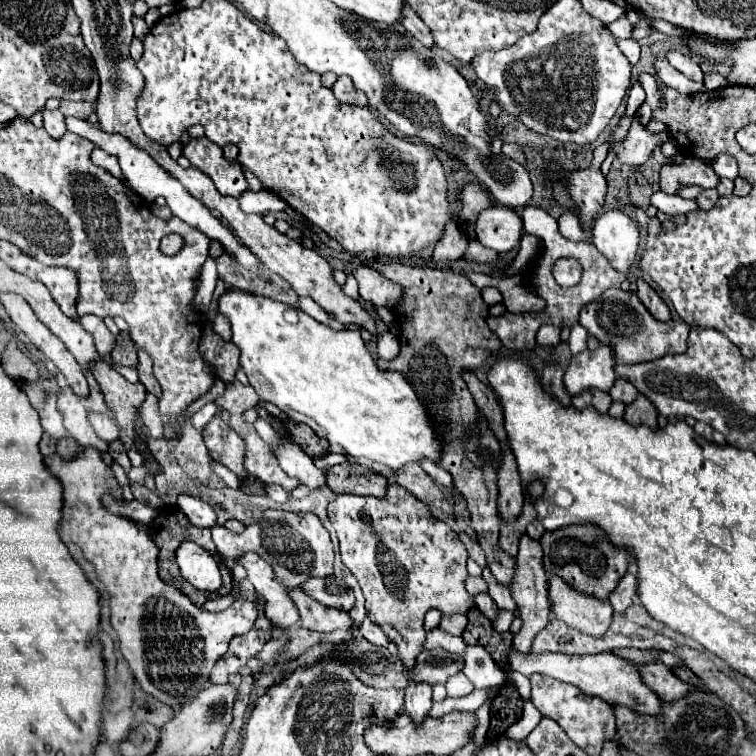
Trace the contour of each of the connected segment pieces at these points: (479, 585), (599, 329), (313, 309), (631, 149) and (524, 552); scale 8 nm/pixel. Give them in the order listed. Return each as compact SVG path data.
M468 575L468 577L466 577L466 589L468 589L470 595L478 595L478 593L486 591L486 581L484 581L482 577L472 577L472 575Z
M608 289L602 293L602 297L586 305L580 311L580 325L602 345L608 345L620 363L644 363L668 353L684 353L690 333L690 327L682 319L666 323L654 319L640 303L636 293L622 289Z
M299 297L300 309L317 321L329 326L334 330L344 329L344 325L332 319L317 303L310 297Z
M632 117L628 135L622 141L610 141L610 151L616 153L620 163L640 167L650 157L654 147L666 143L668 139L671 140L665 130L661 133L652 133L638 121L638 117Z
M522 535L520 537L520 551L516 557L516 573L514 573L514 583L510 587L512 597L518 603L518 613L522 619L522 629L514 635L514 647L520 653L530 653L530 647L534 643L534 637L548 625L548 611L550 611L550 601L548 601L548 583L544 575L544 563L542 563L542 547L536 539Z

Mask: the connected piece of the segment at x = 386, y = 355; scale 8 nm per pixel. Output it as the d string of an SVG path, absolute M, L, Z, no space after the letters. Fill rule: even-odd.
M384 333L378 339L378 355L380 355L380 359L392 361L398 355L398 351L400 351L400 343L390 333Z

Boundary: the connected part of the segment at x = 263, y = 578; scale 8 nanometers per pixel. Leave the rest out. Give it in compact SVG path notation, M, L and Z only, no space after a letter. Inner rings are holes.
M246 553L240 557L240 563L246 567L248 579L256 587L256 593L264 599L264 615L272 621L274 629L286 631L296 625L300 621L300 613L294 609L294 601L290 601L290 595L278 581L272 567L256 553Z

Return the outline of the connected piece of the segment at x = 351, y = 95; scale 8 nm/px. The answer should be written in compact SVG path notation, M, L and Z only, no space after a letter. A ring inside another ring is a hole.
M338 77L338 81L332 87L336 99L340 103L348 103L348 105L356 105L356 107L366 107L366 95L358 89L354 89L354 85L350 83L350 77Z

